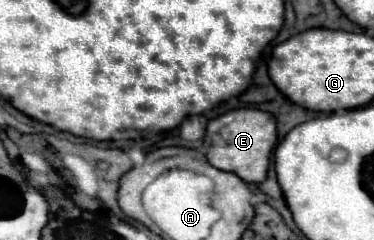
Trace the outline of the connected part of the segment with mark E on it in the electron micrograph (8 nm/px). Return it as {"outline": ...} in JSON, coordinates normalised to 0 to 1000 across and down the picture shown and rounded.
{"outline":[[[631,454],[631,463],[615,463],[615,471],[583,488],[583,496],[567,496],[556,513],[551,571],[545,571],[545,613],[556,621],[556,638],[551,638],[556,671],[578,704],[620,713],[658,763],[701,763],[711,746],[711,713],[717,713],[717,688],[722,688],[722,638],[727,638],[738,588],[743,588],[738,488],[727,471],[695,463],[695,454]]]}

